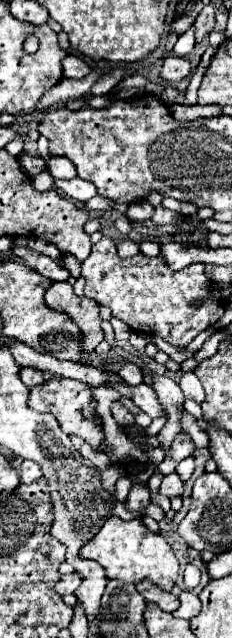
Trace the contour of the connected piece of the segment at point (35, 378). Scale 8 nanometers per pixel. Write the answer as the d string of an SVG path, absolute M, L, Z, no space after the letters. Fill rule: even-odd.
M22 368L22 370L20 370L20 378L22 378L22 382L24 382L28 388L40 386L40 384L44 384L44 380L46 380L44 372L38 370L38 368Z

